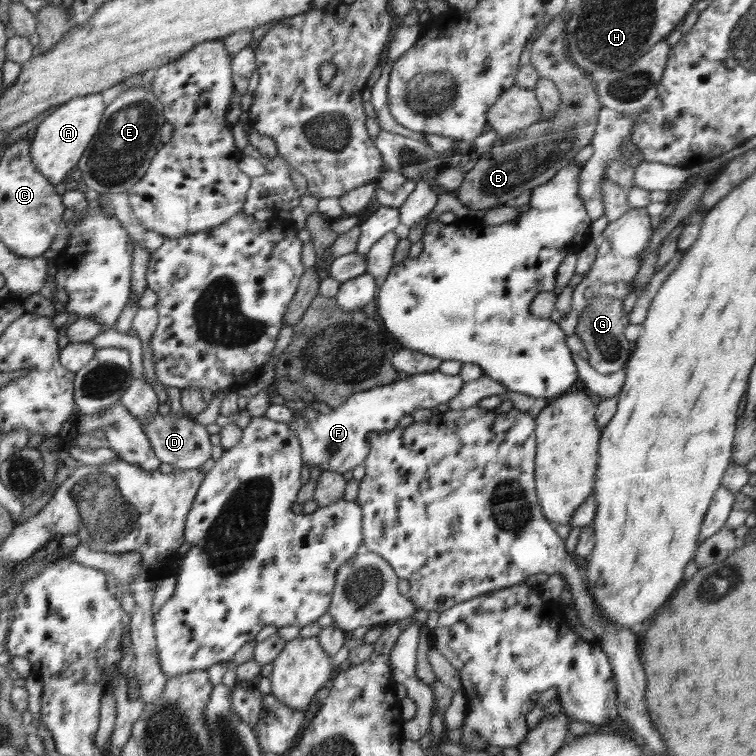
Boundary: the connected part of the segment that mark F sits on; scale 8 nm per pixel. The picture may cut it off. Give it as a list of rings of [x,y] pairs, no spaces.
[[[438,371],[408,376],[400,382],[353,394],[342,406],[332,409],[328,414],[320,413],[315,420],[308,421],[303,415],[303,419],[294,416],[288,424],[299,438],[304,462],[310,470],[318,466],[322,471],[333,470],[344,474],[364,464],[375,436],[390,433],[398,427],[400,418],[411,415],[415,410],[431,409],[438,404],[448,403],[460,393],[463,386],[463,380],[458,375]]]

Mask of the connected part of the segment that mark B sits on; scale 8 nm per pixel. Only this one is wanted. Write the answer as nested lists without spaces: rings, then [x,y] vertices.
[[[561,10],[552,12],[552,19],[537,34],[530,48],[531,65],[541,78],[554,81],[558,96],[561,97],[562,103],[558,106],[556,118],[552,121],[540,120],[538,124],[512,134],[512,139],[499,139],[499,142],[480,155],[479,161],[465,173],[464,182],[454,192],[456,198],[468,209],[476,211],[492,208],[492,206],[502,206],[506,200],[512,200],[522,192],[528,192],[532,188],[543,185],[546,181],[550,181],[560,169],[570,165],[579,150],[584,150],[584,146],[592,146],[592,141],[595,140],[600,114],[605,108],[604,103],[600,102],[599,93],[596,90],[597,81],[578,65],[570,64],[564,56],[564,19],[559,12],[562,13]]]

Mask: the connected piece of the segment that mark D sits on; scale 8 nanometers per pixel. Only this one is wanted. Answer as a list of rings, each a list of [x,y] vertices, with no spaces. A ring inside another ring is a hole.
[[[164,410],[153,421],[141,423],[142,430],[146,433],[152,446],[152,451],[160,463],[173,466],[175,469],[198,469],[208,462],[212,456],[212,444],[206,428],[197,423],[191,416],[177,417],[174,413]]]

